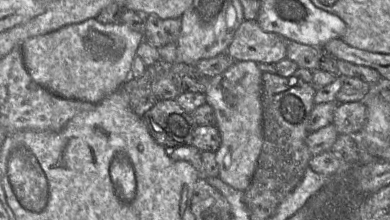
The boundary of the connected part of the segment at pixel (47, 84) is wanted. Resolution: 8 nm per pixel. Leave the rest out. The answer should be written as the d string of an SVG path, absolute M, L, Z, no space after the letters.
M96 18L66 25L50 33L28 38L21 45L24 65L35 83L54 95L97 104L119 90L130 78L136 51L144 40L143 34L121 23L100 23Z

